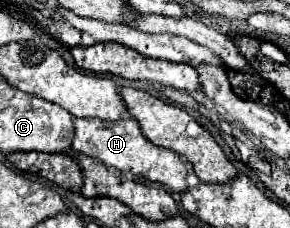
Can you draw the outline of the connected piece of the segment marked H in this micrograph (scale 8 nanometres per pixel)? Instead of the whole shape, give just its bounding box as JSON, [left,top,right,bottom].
[71,117,187,191]

